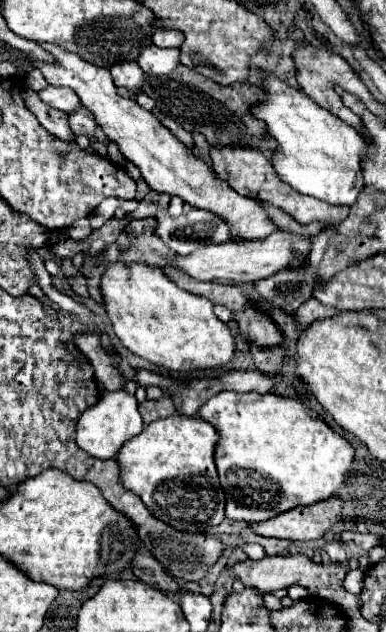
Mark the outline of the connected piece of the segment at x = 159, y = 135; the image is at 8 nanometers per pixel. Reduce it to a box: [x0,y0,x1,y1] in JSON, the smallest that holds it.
[29,46,277,242]

